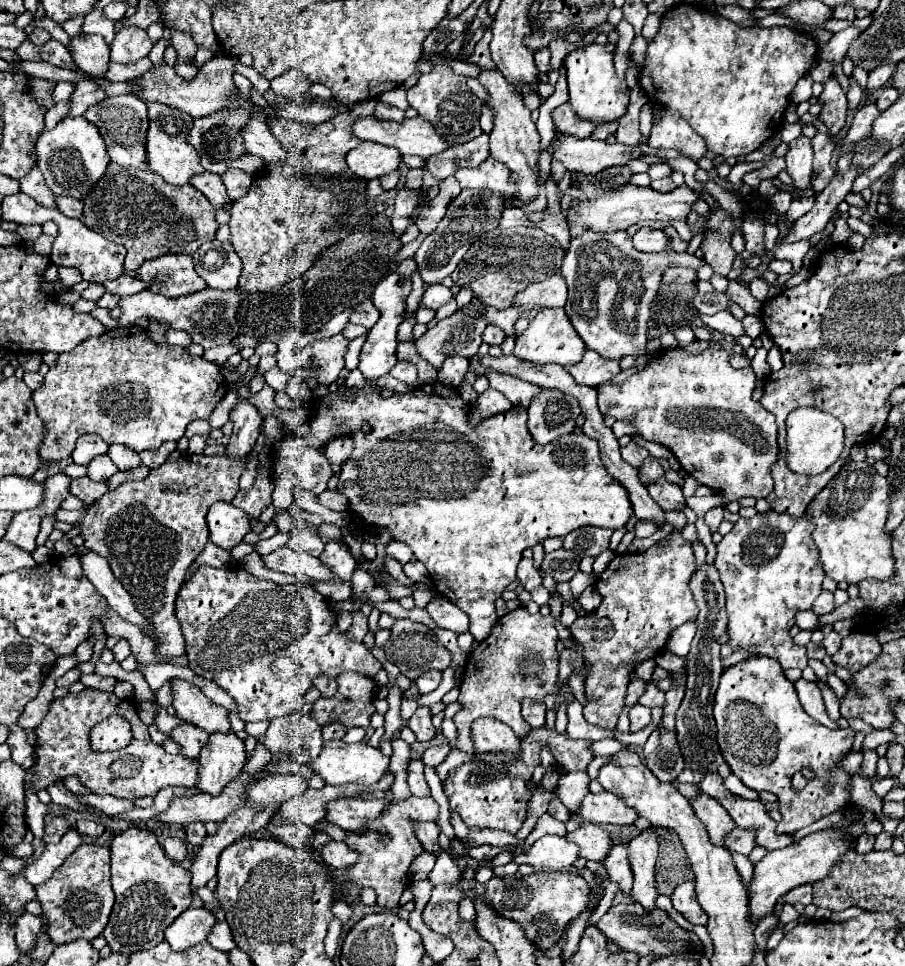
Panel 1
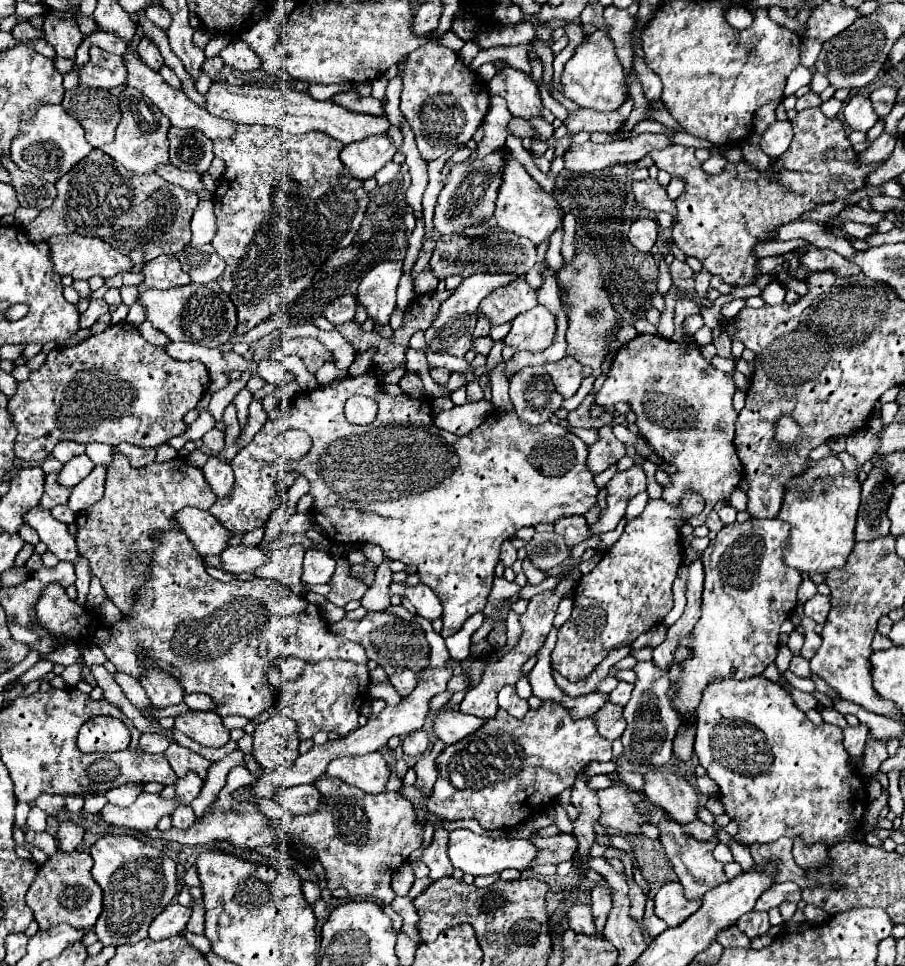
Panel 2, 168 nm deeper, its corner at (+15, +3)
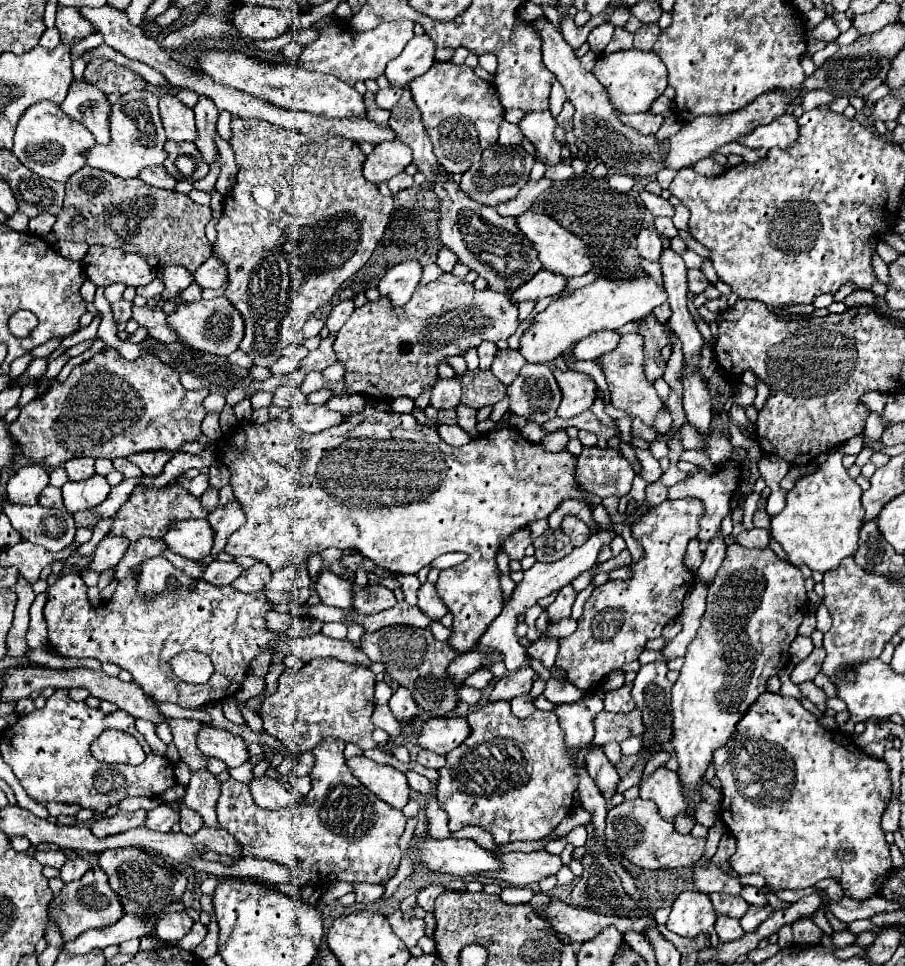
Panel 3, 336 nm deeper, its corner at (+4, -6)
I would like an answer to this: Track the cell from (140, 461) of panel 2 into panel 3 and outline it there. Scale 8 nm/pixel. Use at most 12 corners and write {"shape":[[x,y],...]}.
{"shape":[[144,451],[128,459],[144,475],[156,477],[172,459],[172,451]]}

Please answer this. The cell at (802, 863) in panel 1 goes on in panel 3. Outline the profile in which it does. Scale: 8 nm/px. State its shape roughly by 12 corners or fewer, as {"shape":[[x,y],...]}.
{"shape":[[712,893],[716,915],[740,919],[748,903],[736,895]]}

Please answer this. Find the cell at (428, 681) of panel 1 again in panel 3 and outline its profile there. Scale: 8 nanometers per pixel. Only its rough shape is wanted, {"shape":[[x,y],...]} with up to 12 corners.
{"shape":[[398,687],[390,705],[400,723],[420,717],[410,691]]}

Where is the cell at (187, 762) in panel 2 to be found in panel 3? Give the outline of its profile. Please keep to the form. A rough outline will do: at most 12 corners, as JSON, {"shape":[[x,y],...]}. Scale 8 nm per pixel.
{"shape":[[194,771],[184,805],[216,829],[220,783],[208,771]]}

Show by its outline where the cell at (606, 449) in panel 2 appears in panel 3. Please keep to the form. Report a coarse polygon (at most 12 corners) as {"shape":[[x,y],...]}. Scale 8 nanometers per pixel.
{"shape":[[584,447],[576,481],[590,493],[622,497],[634,471],[616,449]]}

